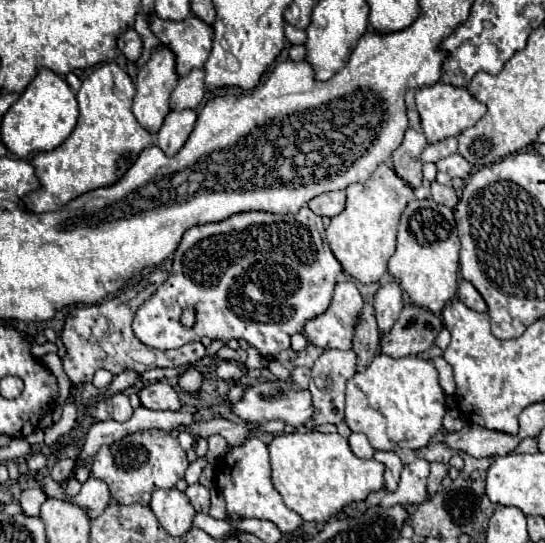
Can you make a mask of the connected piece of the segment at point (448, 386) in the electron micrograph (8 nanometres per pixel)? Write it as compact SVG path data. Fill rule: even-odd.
M433 358L433 364L439 372L439 386L443 388L445 394L453 394L455 392L455 382L453 382L453 368L443 360L443 358Z

